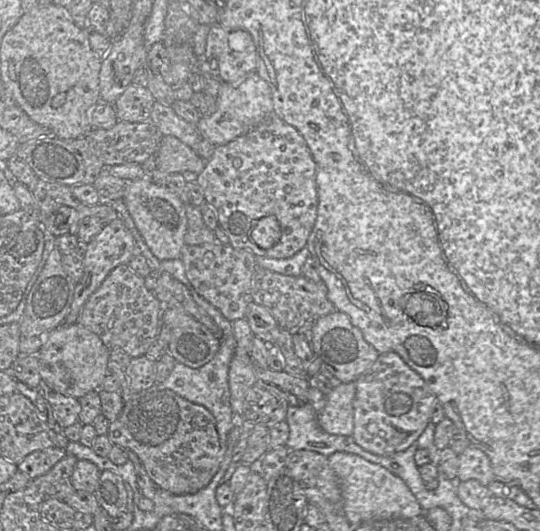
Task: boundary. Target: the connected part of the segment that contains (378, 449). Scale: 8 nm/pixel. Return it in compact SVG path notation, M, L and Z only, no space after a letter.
M396 352L379 354L375 362L356 380L353 402L354 428L352 437L364 450L376 455L402 452L417 441L429 422L433 402L437 399L423 378Z

